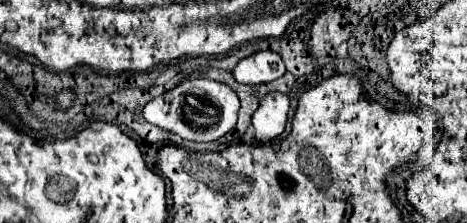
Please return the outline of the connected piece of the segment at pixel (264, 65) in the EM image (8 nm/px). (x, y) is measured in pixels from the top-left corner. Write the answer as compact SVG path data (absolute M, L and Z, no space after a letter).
M257 52L247 58L243 58L235 70L233 76L241 84L257 86L265 82L273 82L285 74L285 64L277 52Z

